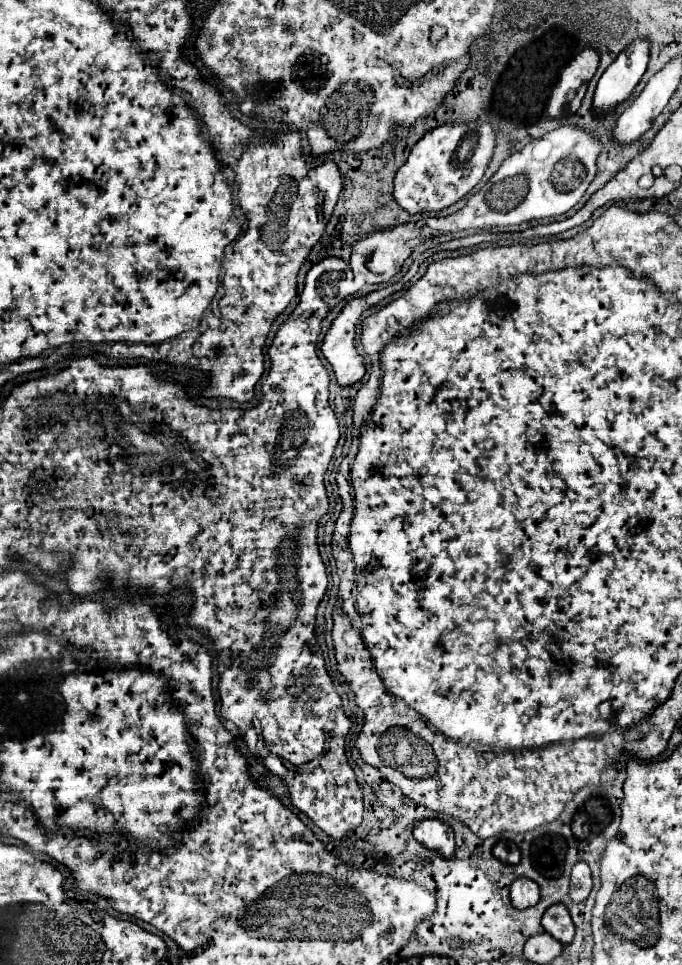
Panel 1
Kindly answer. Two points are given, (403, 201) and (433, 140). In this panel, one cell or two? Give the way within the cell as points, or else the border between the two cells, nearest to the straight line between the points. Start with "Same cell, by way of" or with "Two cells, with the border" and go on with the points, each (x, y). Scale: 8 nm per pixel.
Same cell, by way of (402, 200)

